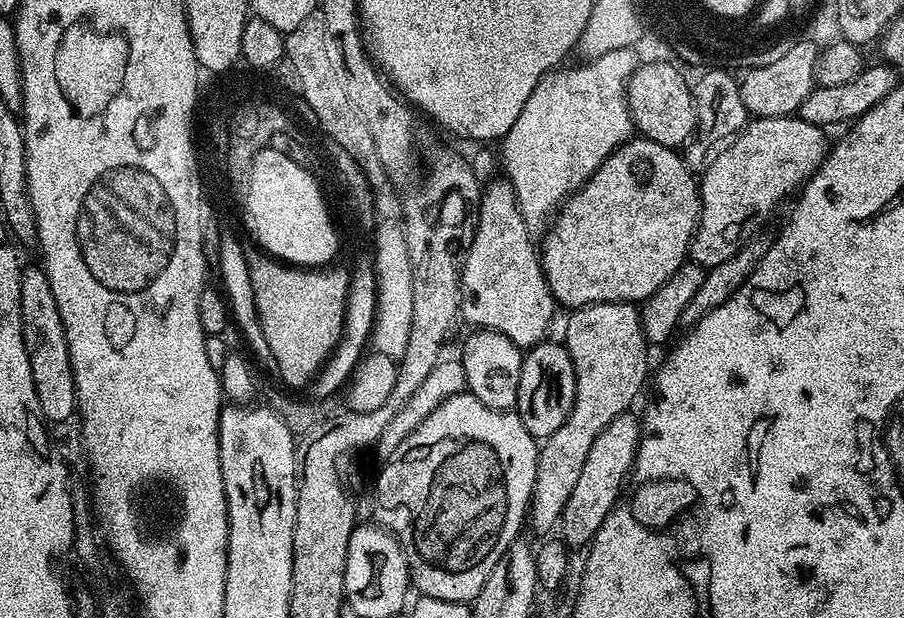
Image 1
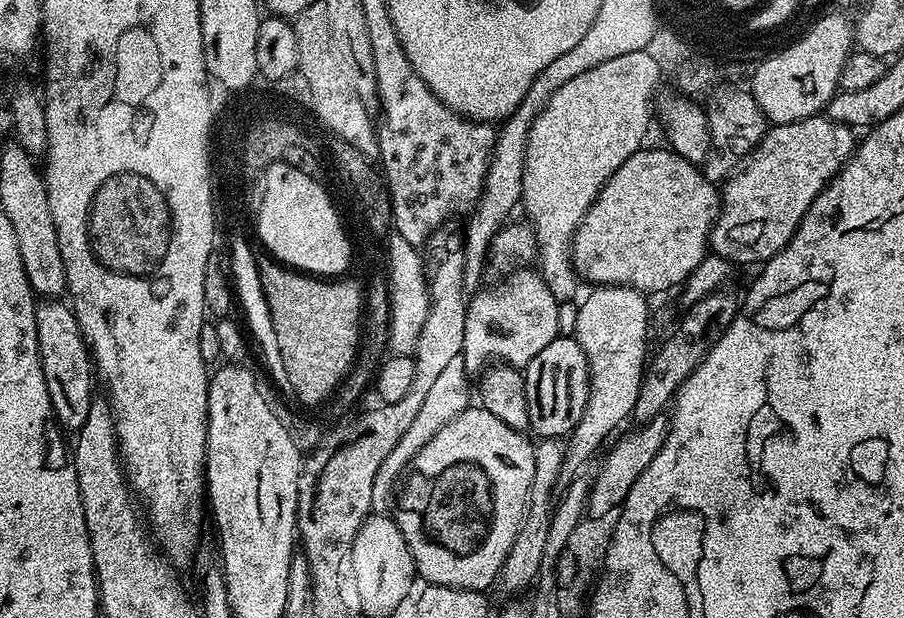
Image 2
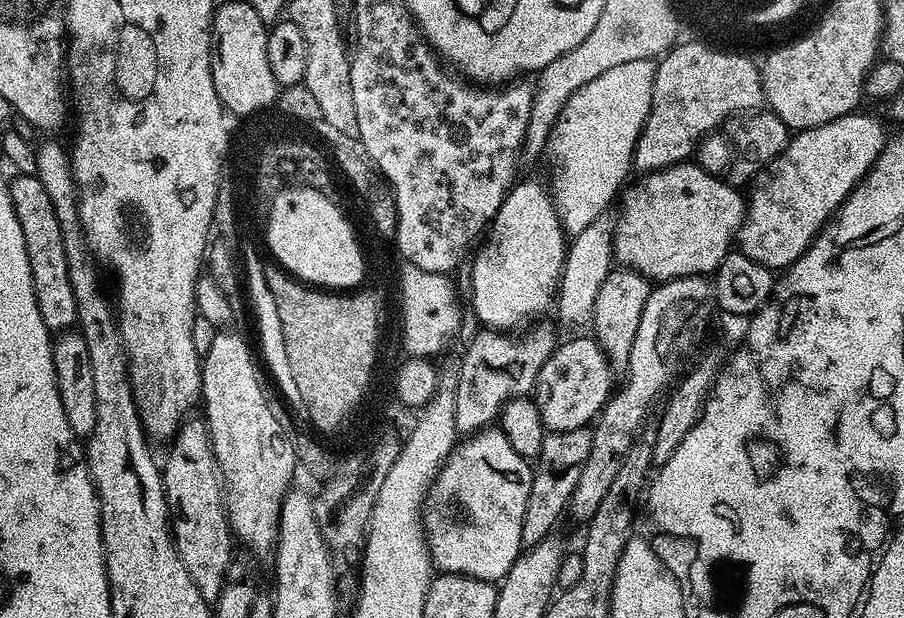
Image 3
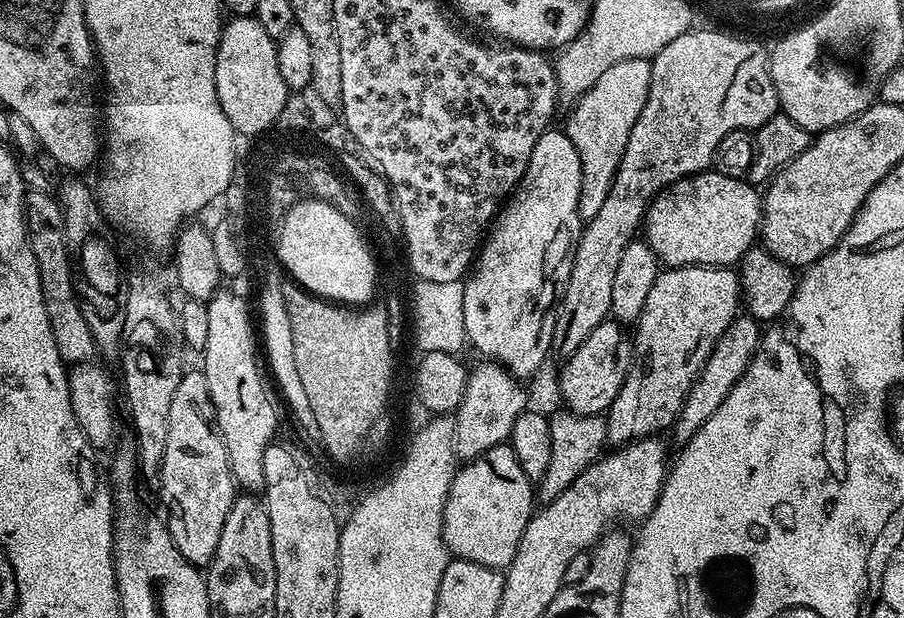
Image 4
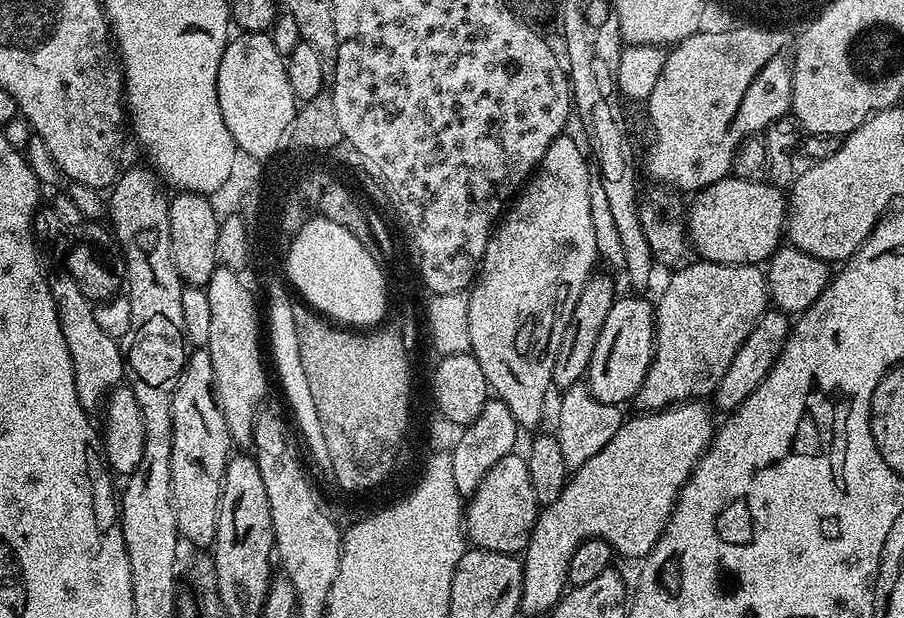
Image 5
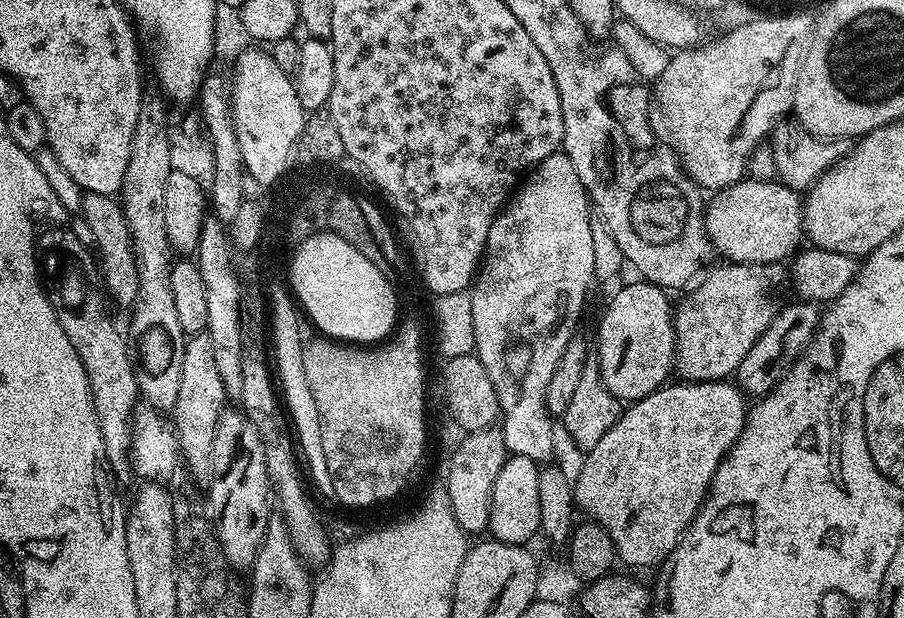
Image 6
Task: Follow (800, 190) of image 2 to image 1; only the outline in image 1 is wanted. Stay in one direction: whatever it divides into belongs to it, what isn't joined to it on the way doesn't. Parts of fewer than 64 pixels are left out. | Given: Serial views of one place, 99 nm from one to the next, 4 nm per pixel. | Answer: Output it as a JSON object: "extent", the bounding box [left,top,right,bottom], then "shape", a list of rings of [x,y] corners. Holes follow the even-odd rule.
{"extent":[691,114,830,270],"shape":[[[799,114],[757,116],[749,119],[744,129],[731,137],[730,143],[724,146],[729,148],[721,147],[721,152],[707,161],[699,177],[700,220],[696,223],[695,234],[692,235],[691,259],[707,270],[738,254],[740,247],[767,225],[764,223],[771,218],[772,211],[820,169],[820,164],[830,151],[830,140],[824,136],[827,136],[825,129],[806,122]]]}

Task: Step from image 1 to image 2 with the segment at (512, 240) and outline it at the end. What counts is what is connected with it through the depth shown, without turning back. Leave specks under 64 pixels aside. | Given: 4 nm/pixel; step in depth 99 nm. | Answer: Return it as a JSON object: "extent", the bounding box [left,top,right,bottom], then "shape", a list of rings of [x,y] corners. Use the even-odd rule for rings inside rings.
{"extent":[462,266,560,378],"shape":[[[525,266],[507,273],[501,280],[504,281],[494,285],[493,288],[481,287],[480,291],[468,300],[466,334],[462,338],[462,355],[468,375],[472,378],[479,377],[493,362],[511,364],[512,367],[523,370],[534,358],[534,354],[550,346],[550,342],[554,342],[554,338],[560,335],[558,330],[560,303],[554,298],[554,294],[550,294],[550,286],[542,282],[539,271]]]}

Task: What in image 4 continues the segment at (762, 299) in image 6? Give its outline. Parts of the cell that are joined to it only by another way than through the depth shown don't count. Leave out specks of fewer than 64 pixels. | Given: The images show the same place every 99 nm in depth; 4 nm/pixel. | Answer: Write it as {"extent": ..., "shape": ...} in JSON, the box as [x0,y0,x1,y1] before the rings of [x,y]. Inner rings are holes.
{"extent":[606,264,741,446],"shape":[[[695,264],[689,268],[661,271],[654,286],[650,286],[650,294],[646,298],[646,306],[642,306],[640,319],[634,324],[636,332],[632,369],[622,384],[622,390],[618,390],[618,398],[614,398],[606,413],[609,445],[623,446],[635,440],[656,438],[664,434],[660,432],[667,433],[675,425],[696,379],[700,377],[714,346],[736,319],[741,304],[740,277],[735,267],[707,268]]]}

